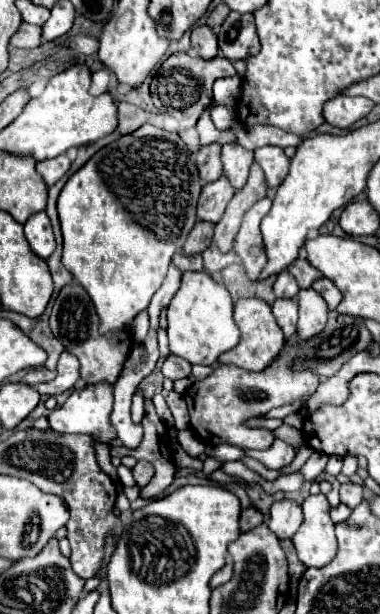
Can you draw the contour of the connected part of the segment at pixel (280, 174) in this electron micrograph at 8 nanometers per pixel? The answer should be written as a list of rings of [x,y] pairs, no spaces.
[[[264,146],[264,148],[254,150],[254,160],[264,170],[268,190],[278,188],[282,180],[288,176],[290,160],[286,158],[284,150],[278,146]]]

